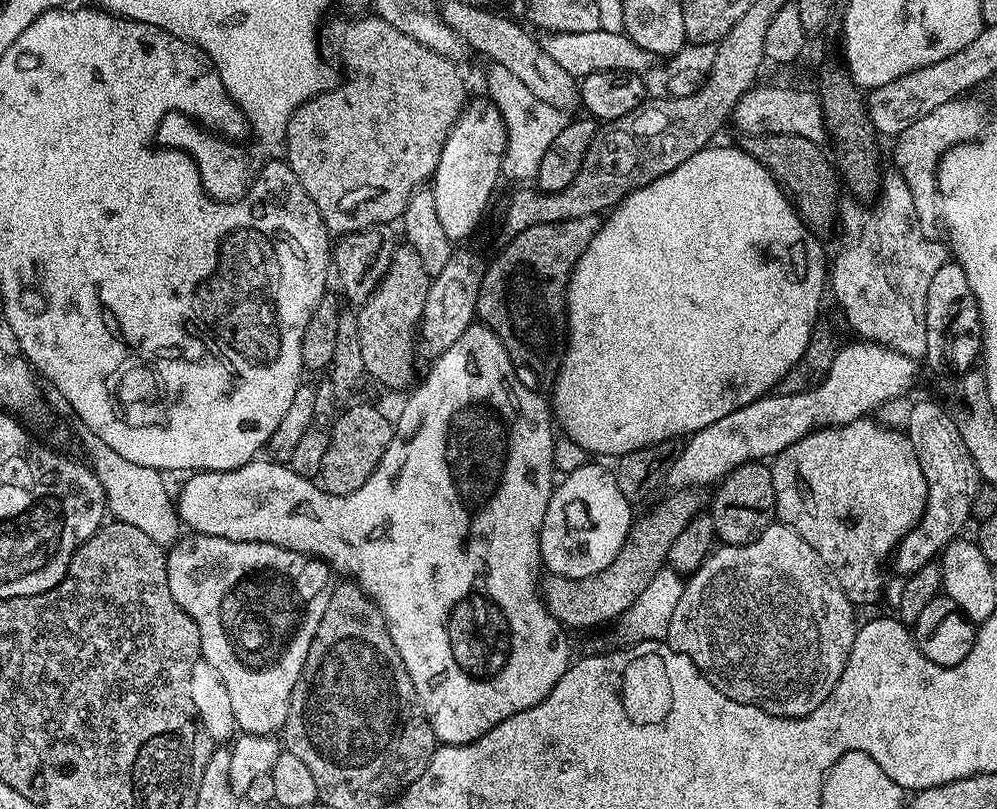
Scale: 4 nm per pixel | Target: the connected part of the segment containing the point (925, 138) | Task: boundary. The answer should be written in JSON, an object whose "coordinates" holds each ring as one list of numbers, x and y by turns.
{"coordinates":[[959,98,946,102,925,117,920,118,913,125,909,126,903,133,895,137,896,143,896,164,895,171,902,174,902,178,910,186,910,194,916,203,916,213,920,219,920,223,925,229,932,229,934,224,934,212,938,210,938,189,936,187,936,171,940,168,940,159,959,144,967,144,969,141,977,139,981,135,980,130,980,104,976,100,968,100,972,98]]}

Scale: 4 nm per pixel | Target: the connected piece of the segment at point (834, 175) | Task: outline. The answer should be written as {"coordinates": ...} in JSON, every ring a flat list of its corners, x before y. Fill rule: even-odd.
{"coordinates":[[790,134,777,136,750,136,743,141,742,148,749,152,774,178,774,182,792,203,800,219,817,234,823,234,838,220,838,201,841,199,838,172,824,157,821,145,810,138,798,138],[836,180,837,184,836,185],[837,199,837,200,836,200]]}

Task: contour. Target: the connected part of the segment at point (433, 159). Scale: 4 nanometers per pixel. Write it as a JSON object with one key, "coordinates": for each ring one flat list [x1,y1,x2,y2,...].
{"coordinates":[[360,14,355,18,348,18,352,20,332,20,327,21,328,24,328,44,333,48,334,51,340,52,340,60,345,64,344,81,340,85,337,83,335,86,329,87,327,92,318,92,312,99,307,100,302,106,298,106,298,110,294,110,294,114,290,118,290,122,286,126,286,138,284,139,282,145,282,152,285,152,288,157,286,157,286,163,288,168,294,174,294,178,298,178,298,182,302,182,302,190,306,190,306,194,310,194,312,199,312,206,320,212,320,219,322,221,323,227,327,229,329,233,332,234,343,234,346,232,360,232,364,228,375,228,377,226,388,226,393,222,391,220,399,221,404,215,406,210,406,202,412,197,413,191,421,186,427,185,431,181,432,176,436,173,436,167,438,166,438,158,442,154,442,146,446,142,449,130,454,126,454,122,460,116,461,112,464,111,466,107,466,99,464,100,464,80,460,77,460,72,455,63,446,59,444,56,439,56,434,54,434,50,430,50,426,46,422,46,414,38,410,38,410,34,402,34,402,30,398,30,398,26,390,26,390,22,386,22,382,17,375,14]]}

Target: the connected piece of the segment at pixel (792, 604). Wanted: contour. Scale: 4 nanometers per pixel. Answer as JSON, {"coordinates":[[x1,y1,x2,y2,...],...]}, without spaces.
{"coordinates":[[773,522,754,542,717,547,687,577,666,640,674,651,685,652,726,698,758,706,771,716,798,718,818,710,842,678,858,627,855,611,814,546,787,524]]}

